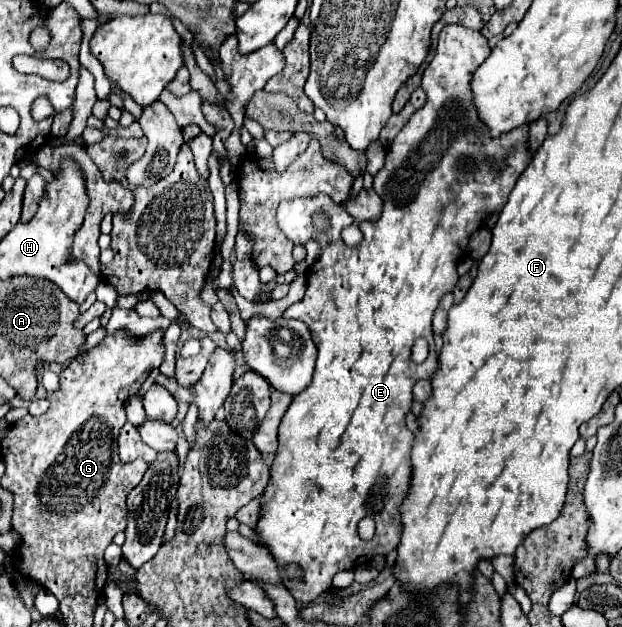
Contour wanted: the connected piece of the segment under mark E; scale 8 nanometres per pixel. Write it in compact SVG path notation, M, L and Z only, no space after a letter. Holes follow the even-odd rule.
M446 25L442 31L440 31L440 37L438 37L438 47L436 47L436 55L432 59L432 63L426 67L424 75L422 75L422 89L424 93L428 95L428 101L422 109L418 109L410 121L404 125L404 129L396 135L392 147L388 149L386 153L386 165L384 169L374 177L374 191L382 197L384 201L384 211L380 215L378 221L362 221L358 227L360 231L364 233L364 239L360 241L360 245L356 247L346 247L342 237L340 237L340 231L348 225L352 225L352 217L346 213L344 205L336 205L330 197L326 195L318 195L318 197L302 197L302 199L294 199L294 201L284 201L280 203L280 209L278 209L278 225L280 229L296 241L296 245L304 245L308 239L316 239L322 247L322 255L320 259L310 267L308 275L306 275L306 295L300 303L288 307L282 315L286 319L298 319L298 321L304 321L312 333L312 341L316 341L316 351L318 351L318 357L316 357L316 365L314 365L314 377L312 377L312 383L310 387L306 387L302 393L298 393L288 411L284 413L282 421L280 421L280 427L278 427L278 451L276 451L276 457L274 457L274 463L270 467L270 481L268 481L268 487L264 489L264 495L262 495L262 513L260 513L260 521L254 529L254 533L258 535L256 543L266 547L270 551L270 555L274 557L274 561L278 563L278 567L288 567L290 563L296 563L300 565L302 569L302 577L297 579L284 581L285 586L292 593L292 597L296 599L298 605L308 605L312 601L316 601L322 593L326 593L332 585L332 577L338 573L338 571L344 571L344 569L354 569L358 565L364 565L364 563L370 563L372 557L376 555L388 555L396 545L398 545L398 537L400 537L400 503L404 499L404 493L408 489L408 483L410 483L410 463L408 463L408 453L410 453L410 447L412 447L412 431L406 427L404 423L404 417L406 413L410 411L410 403L412 403L412 385L422 379L422 377L432 377L432 373L436 371L436 363L438 363L438 355L434 351L434 339L432 339L432 315L434 315L434 309L438 307L438 301L444 293L450 293L454 289L454 285L458 283L458 273L456 273L456 265L458 261L466 255L466 247L468 247L468 237L472 235L472 231L480 229L482 225L482 219L484 215L488 213L500 213L504 203L508 201L508 195L510 191L514 189L518 177L522 175L522 171L528 167L532 155L528 153L528 125L522 125L518 129L512 129L510 133L504 133L500 137L490 137L488 133L488 127L478 119L478 113L476 113L476 107L472 103L472 91L470 91L470 79L472 79L472 73L480 67L480 63L490 55L490 47L488 47L488 41L486 37L480 33L480 31L472 31L472 29L466 29L462 25ZM464 157L470 157L474 161L474 167L472 171L466 171L460 163L460 159ZM316 213L324 213L328 215L328 229L324 231L318 231L314 227L314 215ZM418 337L426 337L428 343L430 343L430 355L424 363L416 365L412 363L410 359L410 349L412 349L412 343L418 339ZM364 517L372 517L376 521L376 535L372 541L362 541L360 537L356 537L356 525L360 519Z

